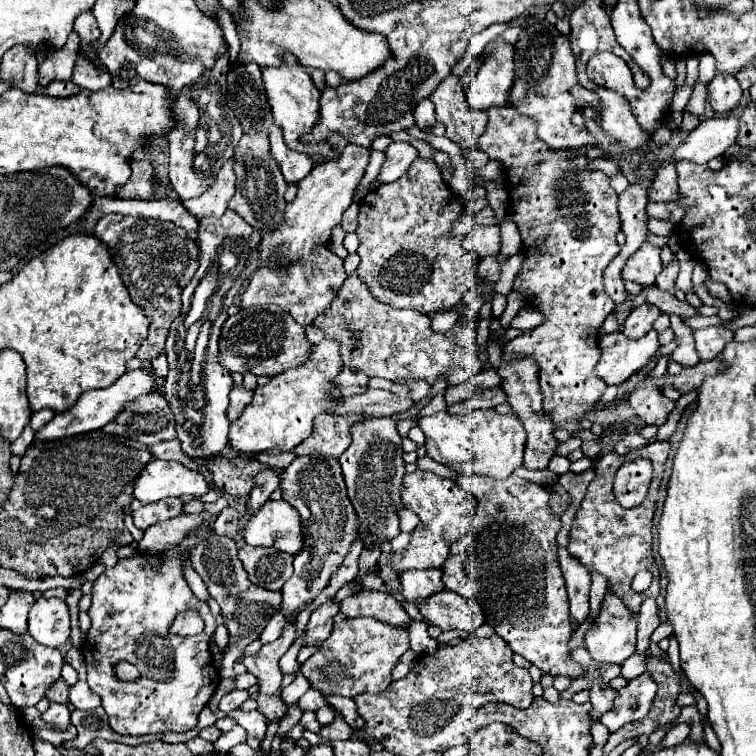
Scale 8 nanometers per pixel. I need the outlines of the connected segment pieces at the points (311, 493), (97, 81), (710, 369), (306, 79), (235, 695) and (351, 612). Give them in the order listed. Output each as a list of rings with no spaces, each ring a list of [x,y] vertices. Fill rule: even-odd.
[[[299,456],[295,464],[285,468],[281,478],[283,498],[301,514],[303,528],[303,548],[295,556],[295,572],[283,586],[283,612],[293,616],[305,604],[311,604],[329,584],[331,576],[339,570],[351,544],[357,538],[359,520],[347,498],[347,486],[343,482],[339,460],[311,460],[309,456]]]
[[[77,60],[71,80],[73,80],[75,84],[79,84],[81,88],[93,90],[93,92],[95,92],[95,90],[103,90],[103,88],[107,88],[107,84],[111,84],[109,72],[97,68],[95,64],[91,64],[91,62],[87,62],[87,60]]]
[[[717,358],[717,360],[709,360],[709,362],[699,362],[697,366],[683,368],[683,370],[673,378],[673,388],[675,388],[677,392],[689,392],[691,388],[697,388],[697,386],[703,382],[703,378],[713,376],[719,368],[721,368],[719,358]]]
[[[285,52],[285,56],[281,56],[281,64],[277,68],[265,68],[263,70],[263,82],[265,82],[265,90],[267,90],[267,98],[269,98],[269,106],[273,112],[273,120],[277,126],[283,128],[283,136],[289,148],[305,152],[305,154],[321,154],[323,158],[337,158],[337,154],[329,148],[327,142],[319,142],[319,144],[301,144],[299,136],[307,134],[315,122],[319,120],[319,96],[321,92],[315,88],[311,76],[305,72],[305,68],[301,68],[301,64],[297,64],[297,58],[291,52]]]
[[[233,690],[233,692],[229,692],[227,696],[221,698],[221,702],[219,702],[219,710],[227,714],[227,712],[239,708],[247,698],[249,698],[249,692],[247,692],[247,690]]]
[[[361,590],[355,596],[349,596],[341,602],[341,612],[349,618],[369,616],[393,626],[409,626],[409,614],[401,604],[383,590]]]

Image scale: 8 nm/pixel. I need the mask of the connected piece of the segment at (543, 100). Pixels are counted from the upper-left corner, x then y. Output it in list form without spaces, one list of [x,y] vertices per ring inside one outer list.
[[[547,20],[535,22],[519,34],[519,40],[515,42],[515,82],[509,90],[509,106],[517,110],[521,116],[531,118],[537,126],[537,136],[541,142],[545,142],[549,148],[577,148],[577,146],[597,145],[598,142],[587,130],[579,130],[571,124],[571,116],[575,110],[575,98],[571,96],[571,88],[577,84],[577,70],[575,70],[575,56],[569,46],[569,38],[563,36],[553,24]]]

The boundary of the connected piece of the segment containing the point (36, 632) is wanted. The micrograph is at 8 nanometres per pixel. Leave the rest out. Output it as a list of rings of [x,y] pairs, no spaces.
[[[39,598],[29,610],[29,634],[43,646],[59,648],[69,640],[69,608],[61,598]]]

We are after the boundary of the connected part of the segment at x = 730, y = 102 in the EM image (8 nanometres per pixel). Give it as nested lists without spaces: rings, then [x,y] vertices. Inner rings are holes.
[[[715,72],[713,80],[707,84],[707,100],[715,112],[729,112],[741,100],[741,86],[733,74]]]

